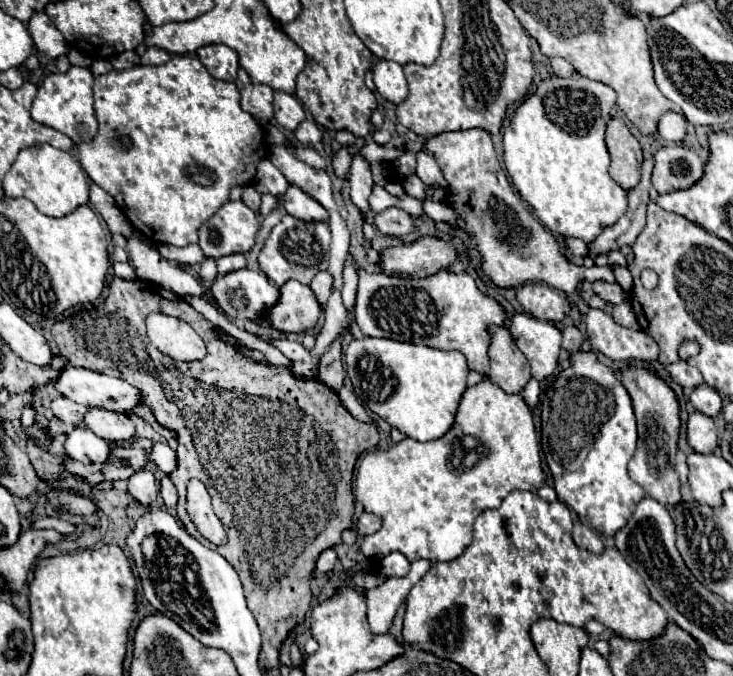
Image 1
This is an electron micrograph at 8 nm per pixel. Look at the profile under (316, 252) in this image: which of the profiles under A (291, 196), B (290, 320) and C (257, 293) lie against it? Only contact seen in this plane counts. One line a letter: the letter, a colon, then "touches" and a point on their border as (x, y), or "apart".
A: touches (302, 219)
B: touches (294, 279)
C: touches (268, 278)

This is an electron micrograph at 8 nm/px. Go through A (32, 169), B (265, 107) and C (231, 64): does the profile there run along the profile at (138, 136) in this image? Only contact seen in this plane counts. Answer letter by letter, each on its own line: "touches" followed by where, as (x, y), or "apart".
A: touches (83, 170)
B: touches (244, 109)
C: touches (208, 71)

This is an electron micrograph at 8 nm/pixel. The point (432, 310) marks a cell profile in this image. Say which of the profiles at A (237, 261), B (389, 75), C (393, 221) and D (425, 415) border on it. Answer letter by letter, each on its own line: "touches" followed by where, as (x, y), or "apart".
A: apart
B: apart
C: apart
D: touches (421, 345)

